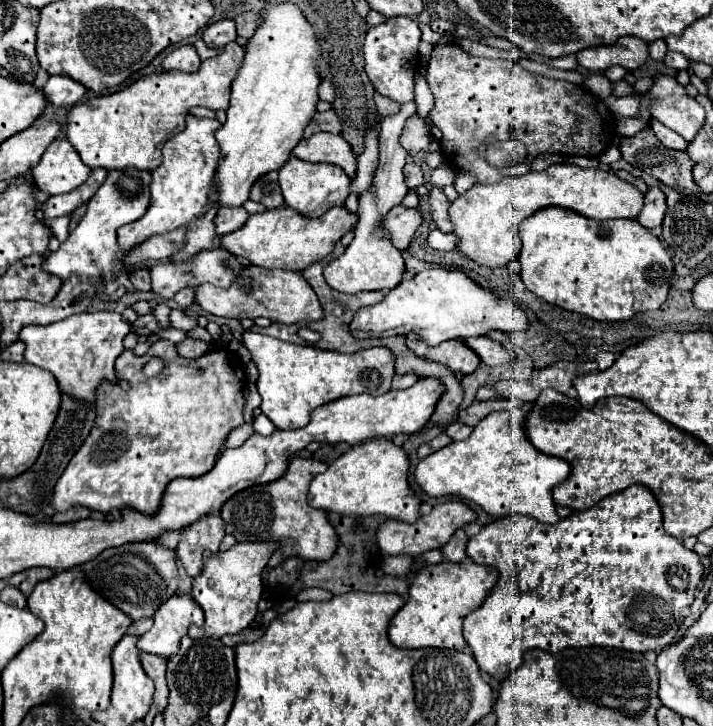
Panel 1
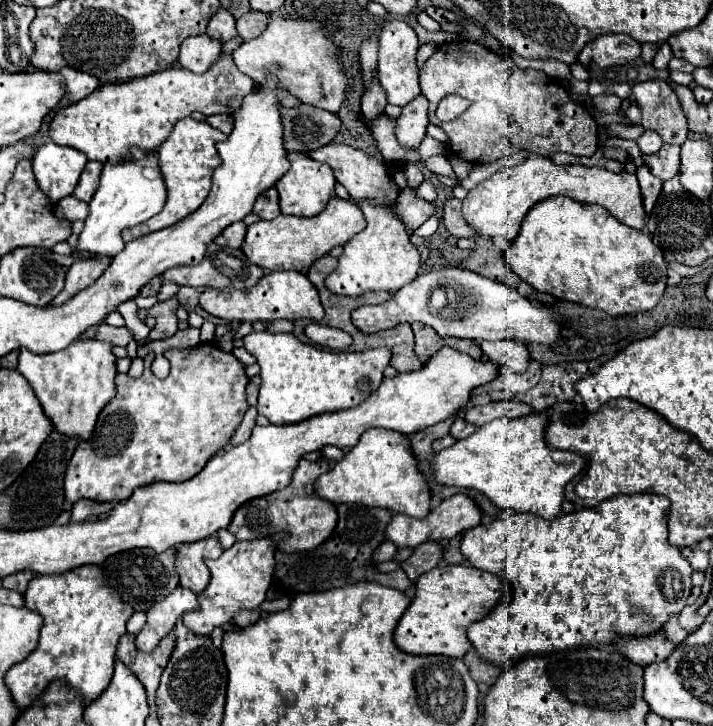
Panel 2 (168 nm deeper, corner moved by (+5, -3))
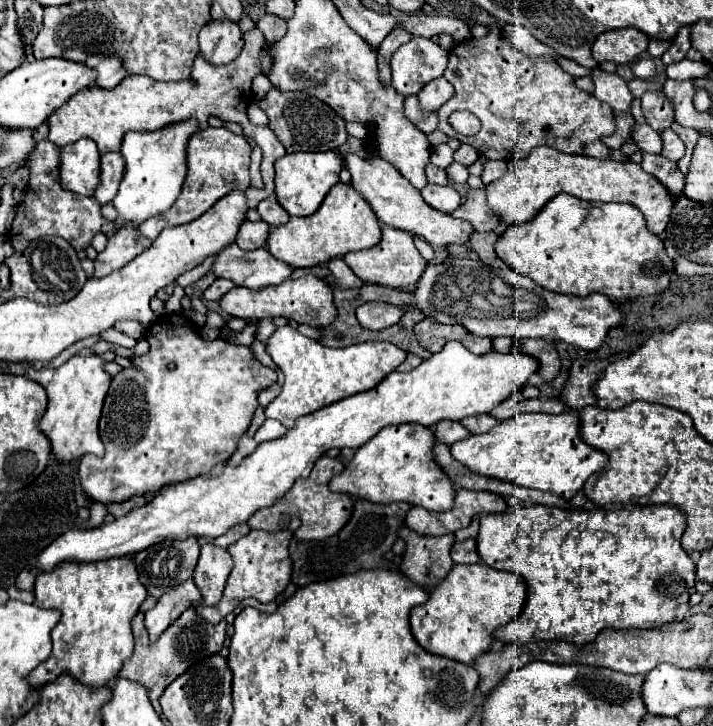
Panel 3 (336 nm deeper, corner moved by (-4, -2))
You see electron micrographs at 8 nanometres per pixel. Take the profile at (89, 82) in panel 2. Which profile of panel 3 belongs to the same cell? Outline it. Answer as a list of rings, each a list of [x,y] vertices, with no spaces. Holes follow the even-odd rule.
[[[91,55],[85,63],[97,71],[95,85],[103,89],[113,89],[127,77],[127,71],[117,55]]]

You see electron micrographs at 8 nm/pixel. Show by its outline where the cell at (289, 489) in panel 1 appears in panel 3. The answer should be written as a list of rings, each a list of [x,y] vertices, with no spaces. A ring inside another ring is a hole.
[[[323,455],[321,459],[317,459],[311,475],[307,479],[297,479],[295,485],[291,487],[291,491],[287,491],[275,505],[271,505],[269,509],[261,509],[257,511],[247,523],[251,529],[263,529],[263,531],[281,531],[287,529],[289,519],[295,515],[301,519],[301,527],[297,533],[299,541],[321,541],[327,539],[331,535],[335,535],[337,531],[341,531],[341,527],[349,521],[351,513],[353,513],[353,497],[351,495],[339,495],[329,491],[329,481],[335,477],[335,473],[341,473],[345,467],[339,459],[331,459],[327,455]]]

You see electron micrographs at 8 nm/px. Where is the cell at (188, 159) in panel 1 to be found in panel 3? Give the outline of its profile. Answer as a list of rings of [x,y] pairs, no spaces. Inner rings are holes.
[[[207,127],[203,131],[197,131],[189,139],[189,147],[187,147],[189,173],[183,183],[181,195],[177,197],[175,205],[169,211],[145,219],[139,231],[145,237],[155,239],[167,227],[177,227],[201,217],[229,191],[245,191],[249,187],[249,155],[251,155],[251,147],[243,135],[235,135],[225,127],[219,127],[219,129]]]

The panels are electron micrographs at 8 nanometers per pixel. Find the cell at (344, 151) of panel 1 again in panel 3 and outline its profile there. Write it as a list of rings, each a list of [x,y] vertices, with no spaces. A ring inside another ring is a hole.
[[[347,155],[345,165],[351,171],[353,187],[367,199],[367,203],[373,207],[373,211],[377,213],[377,217],[383,225],[417,235],[431,245],[441,245],[441,247],[447,247],[451,243],[467,245],[467,241],[473,233],[473,225],[469,221],[453,219],[449,213],[441,213],[441,211],[429,207],[425,203],[425,199],[421,197],[421,193],[409,181],[405,181],[405,177],[401,173],[397,173],[397,169],[391,163],[387,163],[385,159],[381,159],[381,157],[361,159],[357,155]]]

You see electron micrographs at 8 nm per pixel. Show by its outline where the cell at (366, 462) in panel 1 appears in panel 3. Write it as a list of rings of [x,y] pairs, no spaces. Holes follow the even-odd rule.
[[[417,423],[385,427],[371,441],[355,451],[355,457],[345,467],[345,471],[331,479],[329,489],[369,499],[373,503],[405,501],[425,507],[427,511],[449,511],[453,507],[455,489],[453,481],[441,471],[441,467],[433,459],[435,443],[437,441],[433,431]]]

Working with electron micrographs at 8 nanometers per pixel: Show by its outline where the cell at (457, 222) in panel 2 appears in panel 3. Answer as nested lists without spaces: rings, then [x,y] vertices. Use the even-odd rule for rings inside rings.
[[[485,187],[469,189],[465,203],[461,203],[451,215],[473,223],[475,231],[493,231],[501,225],[501,219],[497,219],[497,215],[493,215],[485,203]]]

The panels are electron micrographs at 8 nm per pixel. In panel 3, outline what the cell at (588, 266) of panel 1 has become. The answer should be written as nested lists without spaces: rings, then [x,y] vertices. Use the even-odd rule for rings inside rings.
[[[559,193],[531,221],[509,225],[495,241],[495,251],[513,271],[553,293],[577,297],[603,293],[615,301],[665,291],[675,267],[661,239],[647,231],[637,207],[599,205],[567,193]]]

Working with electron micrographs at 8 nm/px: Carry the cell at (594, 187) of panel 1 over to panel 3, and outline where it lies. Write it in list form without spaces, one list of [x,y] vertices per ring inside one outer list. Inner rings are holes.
[[[535,147],[529,157],[507,161],[507,173],[487,185],[489,207],[505,225],[531,221],[539,209],[559,193],[569,193],[583,201],[615,201],[631,203],[645,215],[647,229],[655,235],[663,233],[671,215],[675,197],[669,195],[657,177],[645,173],[633,161],[601,161],[583,155],[561,153],[553,147]]]

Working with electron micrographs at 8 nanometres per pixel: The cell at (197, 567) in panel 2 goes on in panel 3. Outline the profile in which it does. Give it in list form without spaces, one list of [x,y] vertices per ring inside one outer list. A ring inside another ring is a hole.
[[[205,543],[201,547],[199,563],[193,571],[193,581],[201,589],[205,605],[219,603],[227,577],[231,573],[231,567],[233,567],[233,561],[231,561],[231,555],[227,553],[227,549],[221,549],[213,543]]]

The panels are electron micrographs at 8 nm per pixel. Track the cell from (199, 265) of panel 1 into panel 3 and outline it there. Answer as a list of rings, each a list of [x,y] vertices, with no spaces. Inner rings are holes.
[[[231,243],[219,253],[219,259],[211,271],[217,277],[231,279],[241,287],[261,289],[265,285],[279,285],[291,275],[293,269],[279,259],[275,261],[263,247],[255,251],[243,251],[237,247],[237,243]]]

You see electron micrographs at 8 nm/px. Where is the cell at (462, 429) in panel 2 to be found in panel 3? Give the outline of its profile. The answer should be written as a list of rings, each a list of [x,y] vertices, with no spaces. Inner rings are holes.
[[[483,413],[483,415],[473,415],[473,417],[465,417],[463,421],[463,427],[469,429],[469,433],[487,433],[489,429],[493,429],[499,421],[489,415],[489,413]]]

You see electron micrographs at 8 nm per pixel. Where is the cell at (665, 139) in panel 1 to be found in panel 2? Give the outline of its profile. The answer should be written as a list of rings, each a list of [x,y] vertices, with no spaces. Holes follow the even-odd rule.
[[[646,130],[640,138],[638,138],[638,146],[640,146],[640,152],[644,152],[644,154],[654,154],[654,152],[658,152],[660,148],[662,148],[662,140],[660,140],[660,136],[656,134],[656,132],[652,132],[652,130]]]

